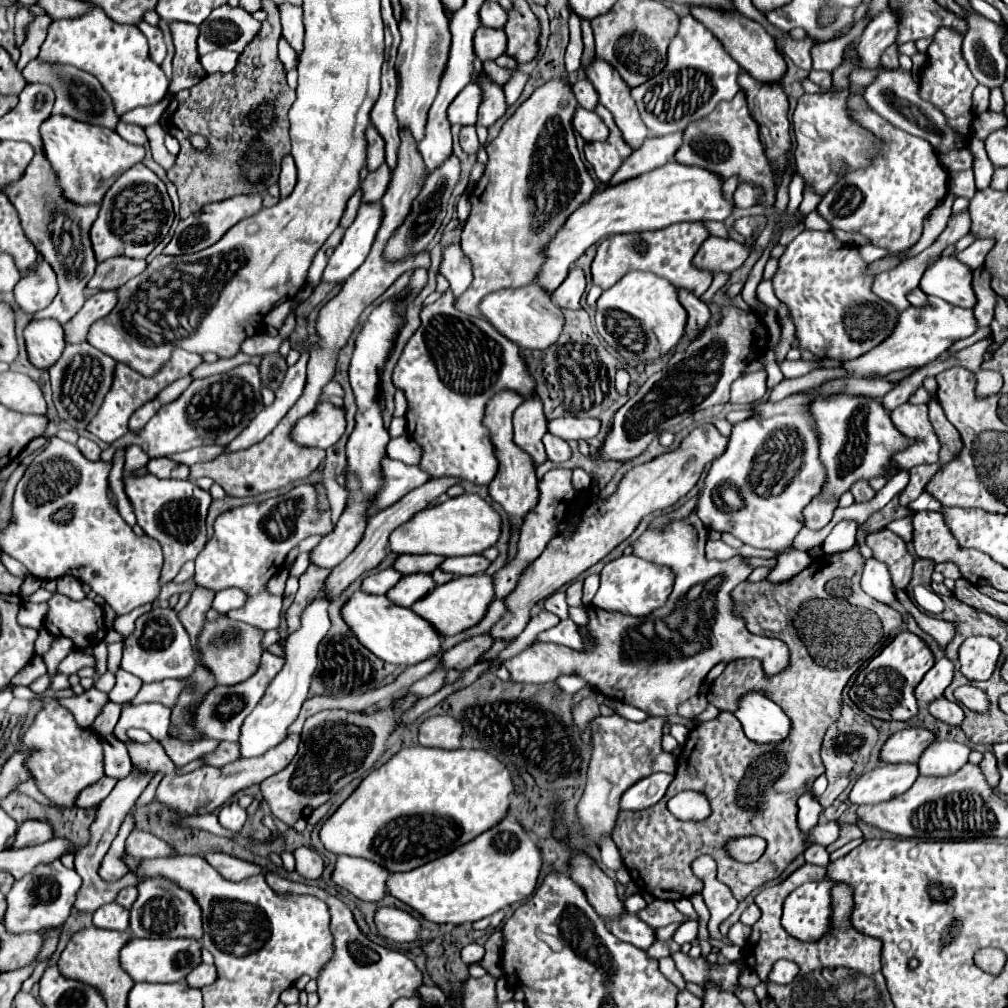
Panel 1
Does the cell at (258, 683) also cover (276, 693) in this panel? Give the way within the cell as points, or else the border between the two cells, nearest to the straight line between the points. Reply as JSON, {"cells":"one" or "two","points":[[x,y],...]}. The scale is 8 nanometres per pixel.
{"cells":"two","points":[[238,742],[245,718],[256,708],[266,689],[270,686],[272,679],[282,670],[283,657]]}

